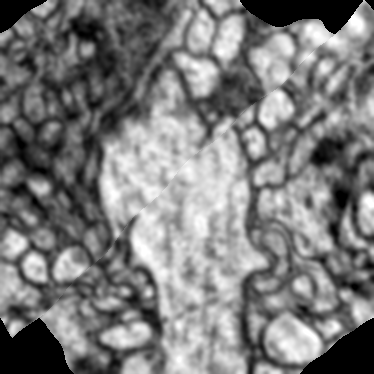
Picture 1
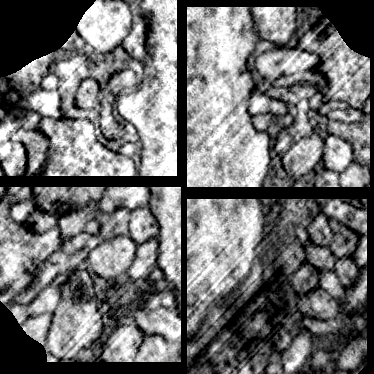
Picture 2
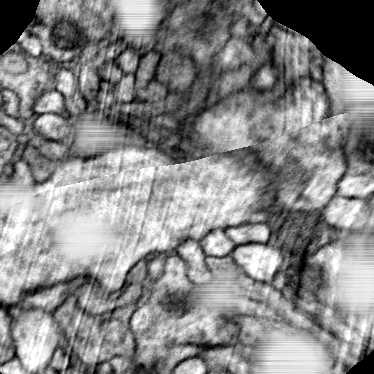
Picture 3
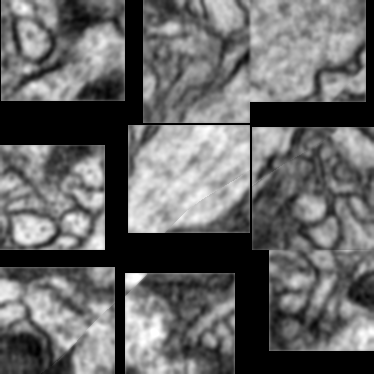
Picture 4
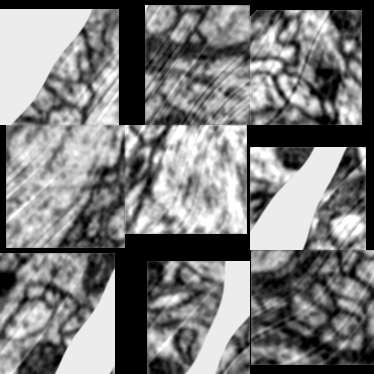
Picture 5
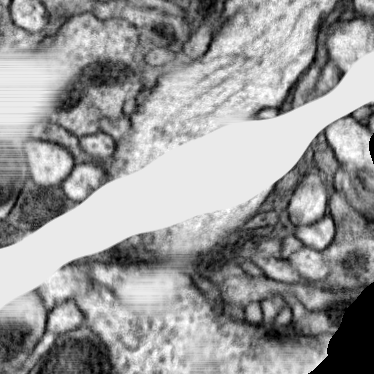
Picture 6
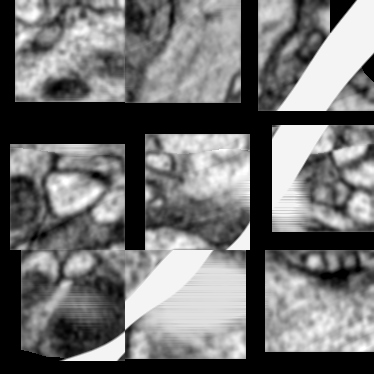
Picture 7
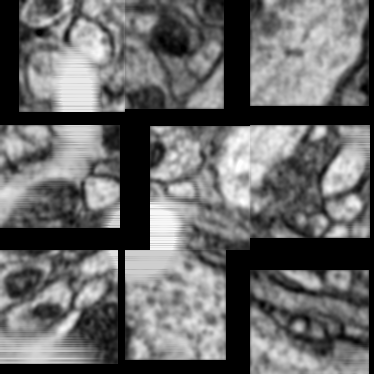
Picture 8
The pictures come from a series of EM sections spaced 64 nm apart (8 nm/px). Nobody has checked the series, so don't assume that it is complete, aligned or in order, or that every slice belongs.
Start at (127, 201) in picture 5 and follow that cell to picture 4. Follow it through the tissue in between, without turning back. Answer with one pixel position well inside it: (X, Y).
(233, 54)

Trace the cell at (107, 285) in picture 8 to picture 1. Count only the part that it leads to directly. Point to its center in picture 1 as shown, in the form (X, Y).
(198, 34)

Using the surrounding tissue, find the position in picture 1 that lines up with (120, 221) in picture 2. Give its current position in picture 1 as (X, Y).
(273, 144)

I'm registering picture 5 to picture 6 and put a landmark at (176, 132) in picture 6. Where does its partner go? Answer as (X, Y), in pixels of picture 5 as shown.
(32, 204)

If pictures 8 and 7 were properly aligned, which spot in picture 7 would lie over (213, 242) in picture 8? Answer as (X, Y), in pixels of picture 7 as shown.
(178, 216)

